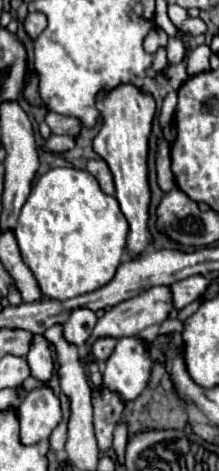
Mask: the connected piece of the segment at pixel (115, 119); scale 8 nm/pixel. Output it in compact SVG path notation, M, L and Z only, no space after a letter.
M119 85L109 95L99 97L97 107L105 119L105 125L101 127L97 139L93 141L93 149L105 159L105 163L109 165L113 173L115 189L117 189L115 197L131 227L127 249L131 255L141 255L153 241L151 231L147 229L149 203L151 203L151 189L149 189L149 177L147 177L147 155L149 155L151 125L155 117L155 101L151 95L139 93L139 89L133 85Z

